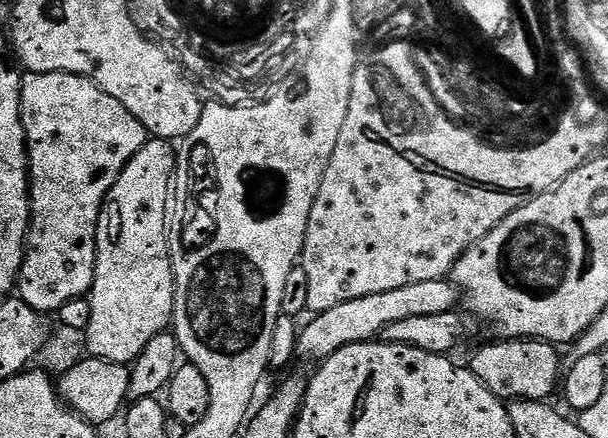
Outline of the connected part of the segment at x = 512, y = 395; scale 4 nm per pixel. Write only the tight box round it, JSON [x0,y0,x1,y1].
[467,339,563,401]

